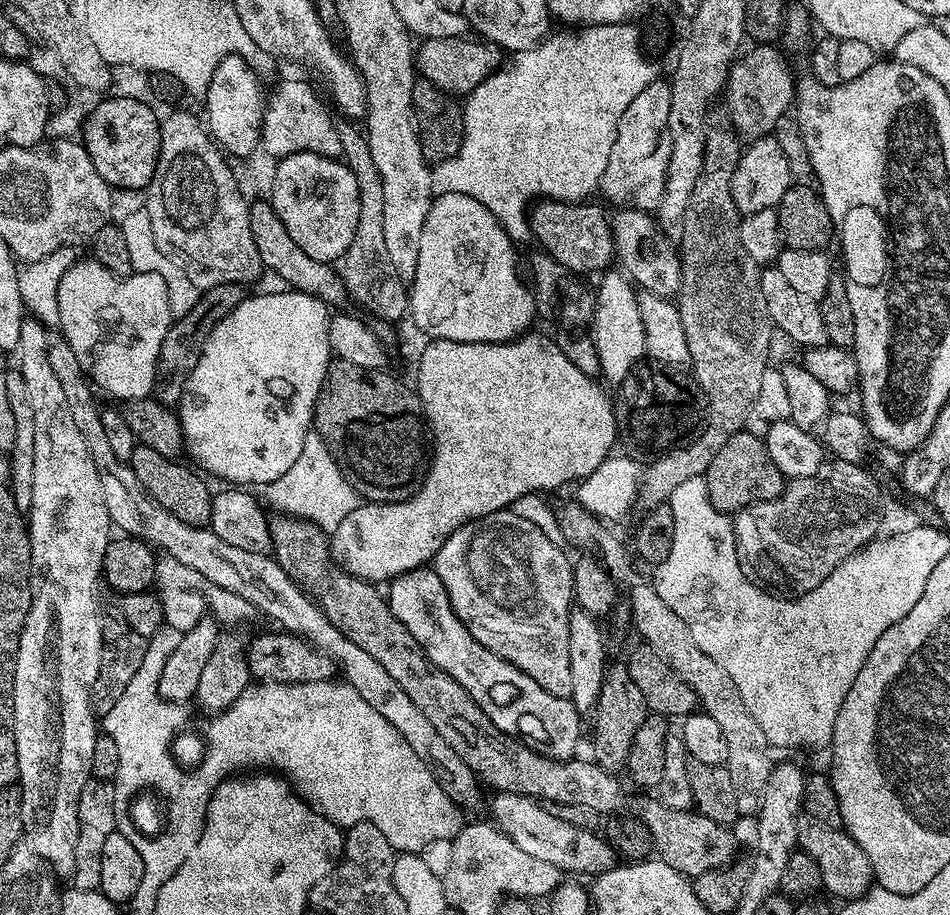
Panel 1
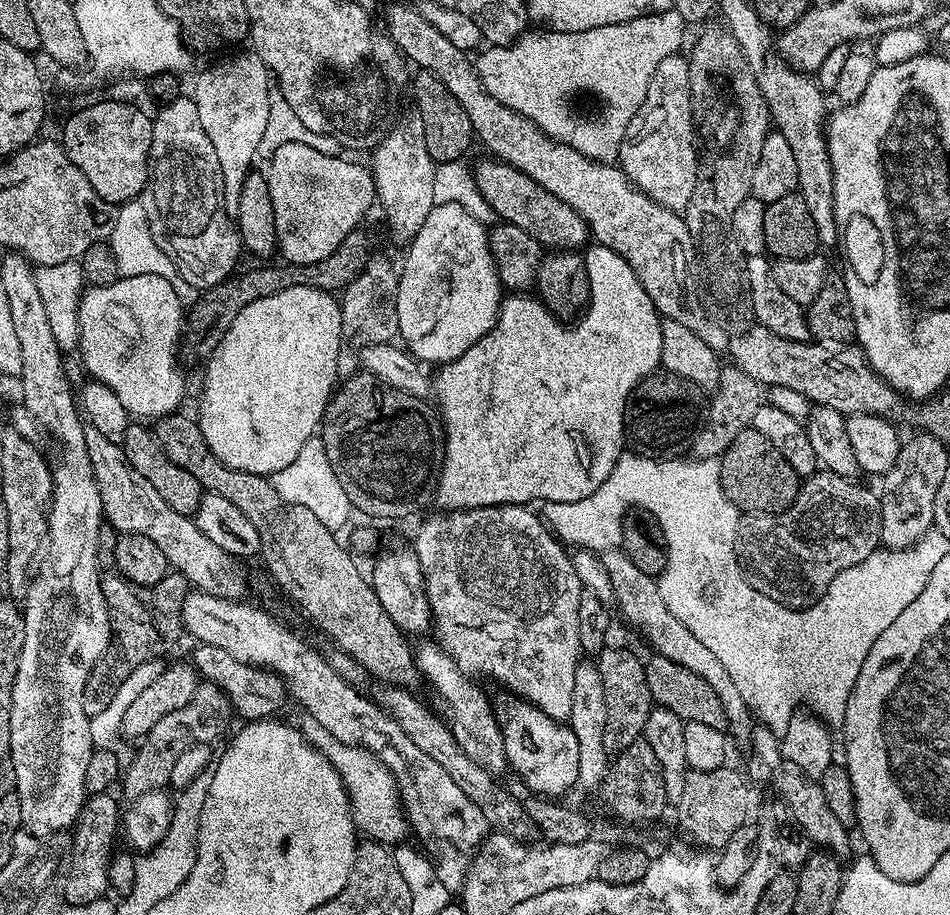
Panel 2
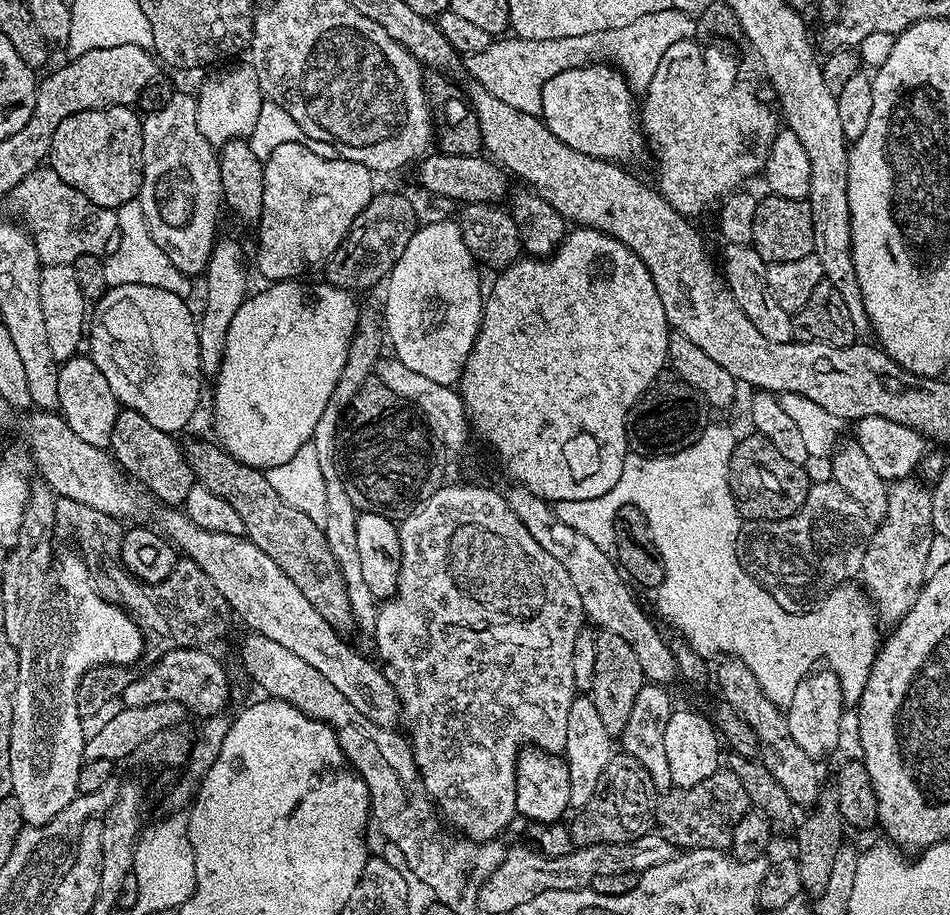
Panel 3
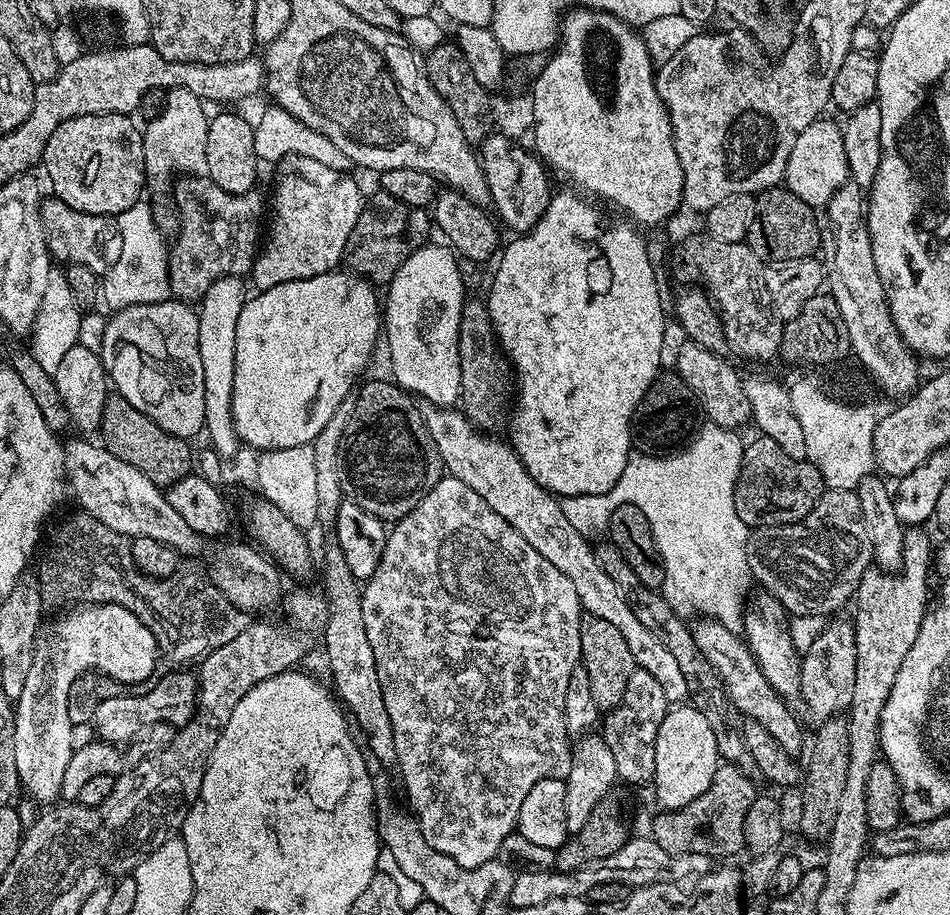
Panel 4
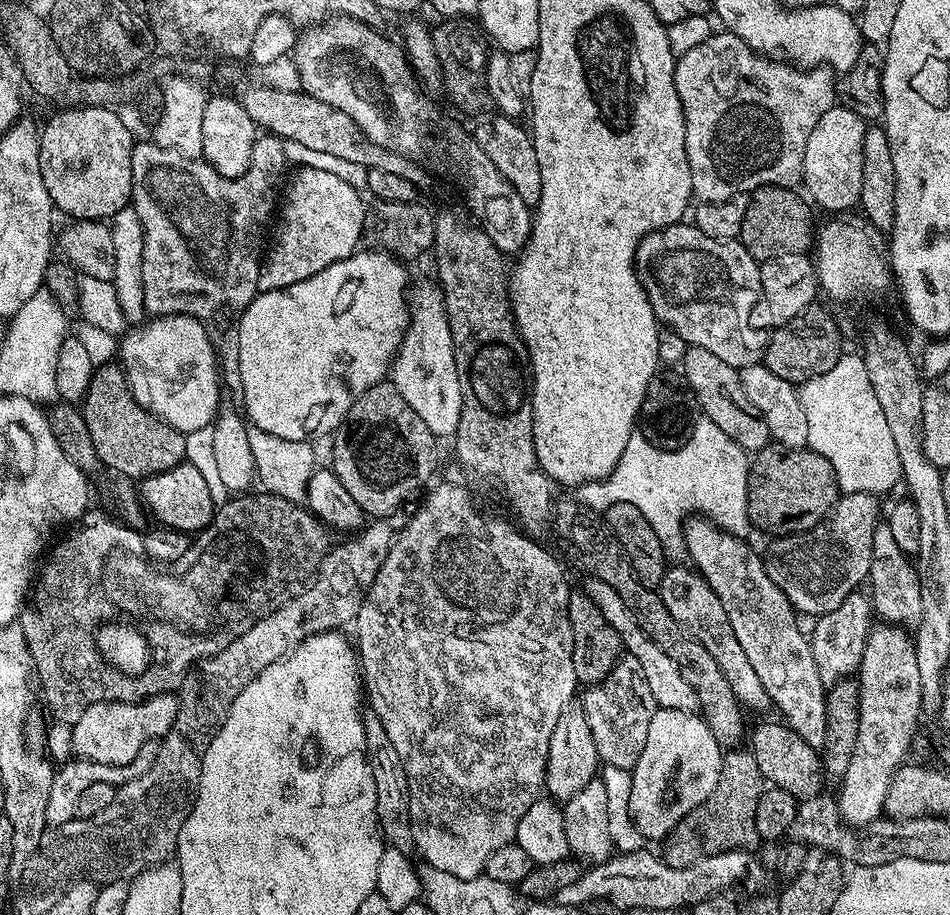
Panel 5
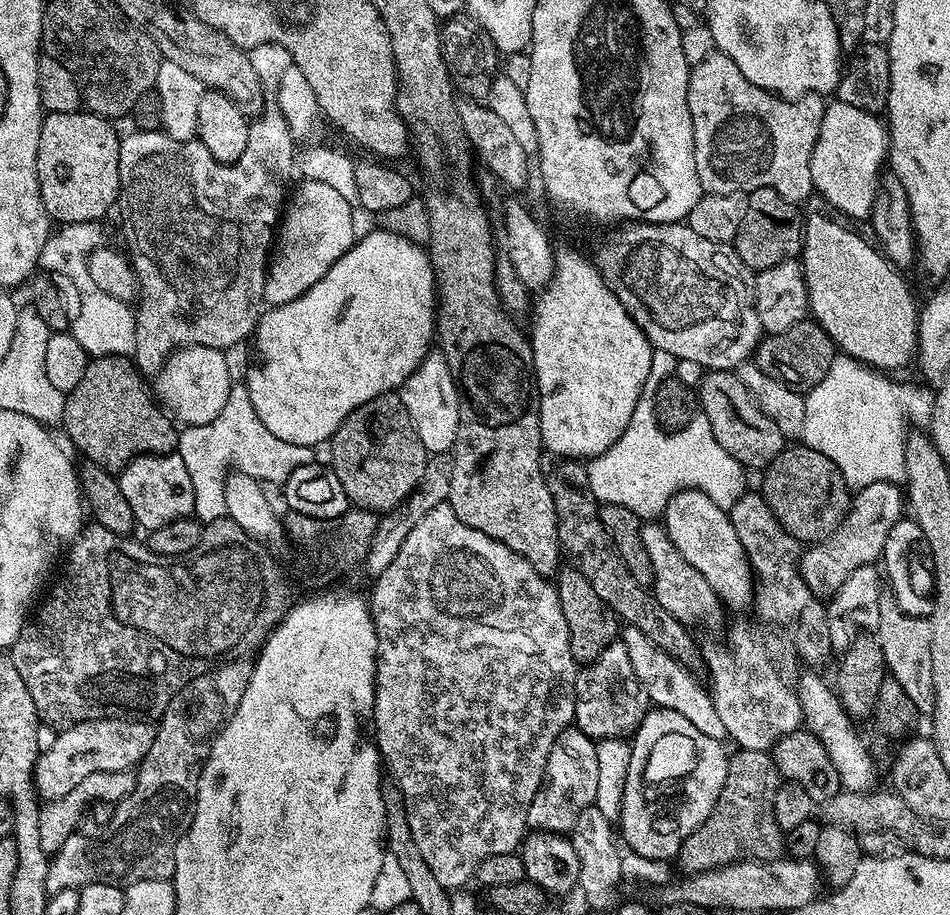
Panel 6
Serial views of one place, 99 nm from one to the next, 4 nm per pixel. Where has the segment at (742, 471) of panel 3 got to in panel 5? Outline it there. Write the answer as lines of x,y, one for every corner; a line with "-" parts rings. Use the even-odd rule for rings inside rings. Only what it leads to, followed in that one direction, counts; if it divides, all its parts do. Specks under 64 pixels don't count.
770,442
762,451
755,453
755,455
751,457
748,466
748,516
752,519
753,529
759,530
759,528
761,528
764,532
773,532
771,535
776,538
781,536
793,536
796,532
805,532
814,526
818,526
818,522
822,522
828,517
828,511
835,506
841,495
842,493
834,474
834,466
830,466
830,462
826,462
826,458
822,458
822,454
818,454
810,447
791,448
785,444

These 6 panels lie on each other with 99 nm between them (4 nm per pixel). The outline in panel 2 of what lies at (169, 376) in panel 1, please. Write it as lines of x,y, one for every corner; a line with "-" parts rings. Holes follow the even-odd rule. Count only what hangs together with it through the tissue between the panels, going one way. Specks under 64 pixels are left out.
357,230
348,235
346,242
342,242
342,246
338,246
338,250
330,254
330,258
322,258
322,262
285,263
284,268
252,268
249,272
242,273
240,277
237,275
235,278
229,278
217,284
215,288
201,291
199,298
186,312
184,335
180,341
178,353
179,359
185,365
196,363
199,365
207,361
220,339
226,334
226,330
230,330
230,322
234,322
234,318
238,318
238,314
242,314
242,310
258,298
278,294
290,286
310,286
314,290
323,292
343,293
345,286
354,282
358,274
362,274
369,259
368,236
364,230

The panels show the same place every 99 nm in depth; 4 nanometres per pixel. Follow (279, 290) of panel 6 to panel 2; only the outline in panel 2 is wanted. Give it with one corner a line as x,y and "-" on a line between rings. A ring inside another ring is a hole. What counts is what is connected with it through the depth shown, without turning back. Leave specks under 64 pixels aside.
286,142
273,150
266,175
274,206
276,247
287,263
309,264
330,258
348,235
361,227
360,219
377,203
371,171
344,159
302,142

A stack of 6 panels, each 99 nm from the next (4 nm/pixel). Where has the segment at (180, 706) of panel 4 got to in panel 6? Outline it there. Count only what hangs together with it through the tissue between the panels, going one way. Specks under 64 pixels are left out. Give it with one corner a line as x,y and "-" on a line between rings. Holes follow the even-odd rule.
104,718
86,720
63,729
57,735
54,746
41,751
37,759
34,773
34,787
37,793
45,801
57,800
62,798
62,794
70,794
70,790
74,790
74,786
78,786
78,782
82,782
82,778
87,778
89,774
135,769
156,741
156,729
155,723
147,724
144,720
104,720

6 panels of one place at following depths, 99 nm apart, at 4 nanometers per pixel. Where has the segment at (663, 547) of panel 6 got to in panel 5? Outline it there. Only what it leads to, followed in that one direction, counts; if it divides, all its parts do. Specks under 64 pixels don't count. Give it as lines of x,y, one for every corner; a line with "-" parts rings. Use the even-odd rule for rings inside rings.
669,567
665,571
658,591
666,610
670,610
674,622
681,624
693,638
702,642
702,646
706,646
706,650
710,650
714,662
718,662
718,670
726,674
726,682
730,682
730,690
734,690
740,705
748,710
753,708
756,712
769,711
772,708
770,694
766,694
766,686
762,686
754,666
750,666
750,661
746,659
746,654
730,626
730,618
726,618
726,610
722,610
722,602
718,602
718,594
710,590
699,572
688,568

